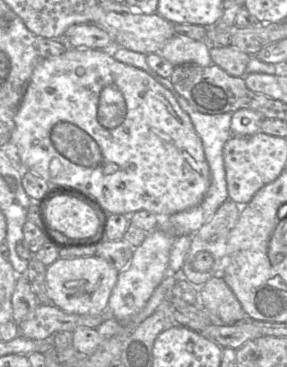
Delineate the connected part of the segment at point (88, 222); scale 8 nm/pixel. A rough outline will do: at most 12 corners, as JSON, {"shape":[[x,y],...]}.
{"shape":[[71,196],[52,198],[49,225],[68,238],[91,236],[93,209]]}

